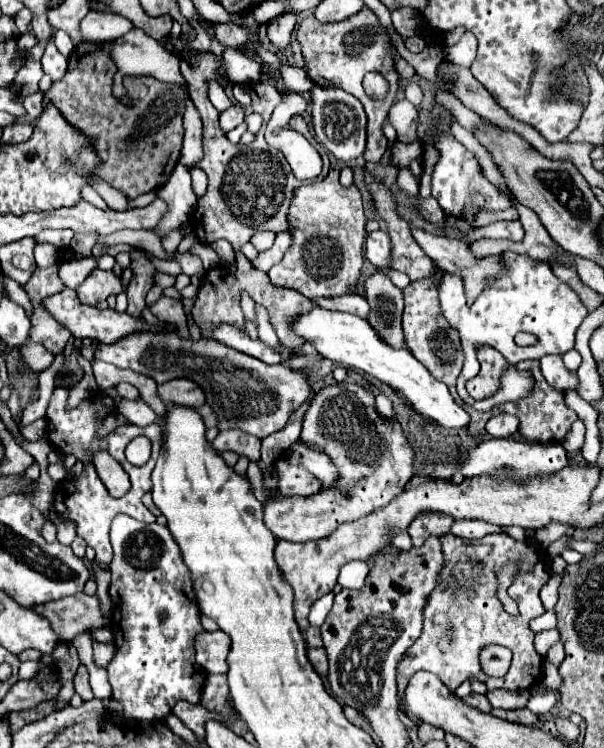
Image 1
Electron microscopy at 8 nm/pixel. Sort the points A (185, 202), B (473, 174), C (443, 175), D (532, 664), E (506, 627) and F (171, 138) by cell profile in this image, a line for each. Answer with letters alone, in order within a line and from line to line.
A
B C
D E
F

